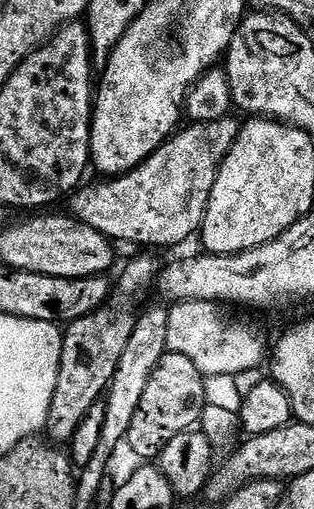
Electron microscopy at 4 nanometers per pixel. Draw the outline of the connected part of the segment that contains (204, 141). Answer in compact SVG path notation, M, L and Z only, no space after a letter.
M228 115L216 121L197 121L180 128L147 161L122 177L104 180L104 185L80 188L70 198L70 216L93 227L112 242L156 245L163 249L180 245L202 230L203 216L219 174L221 163L233 147L241 128Z

